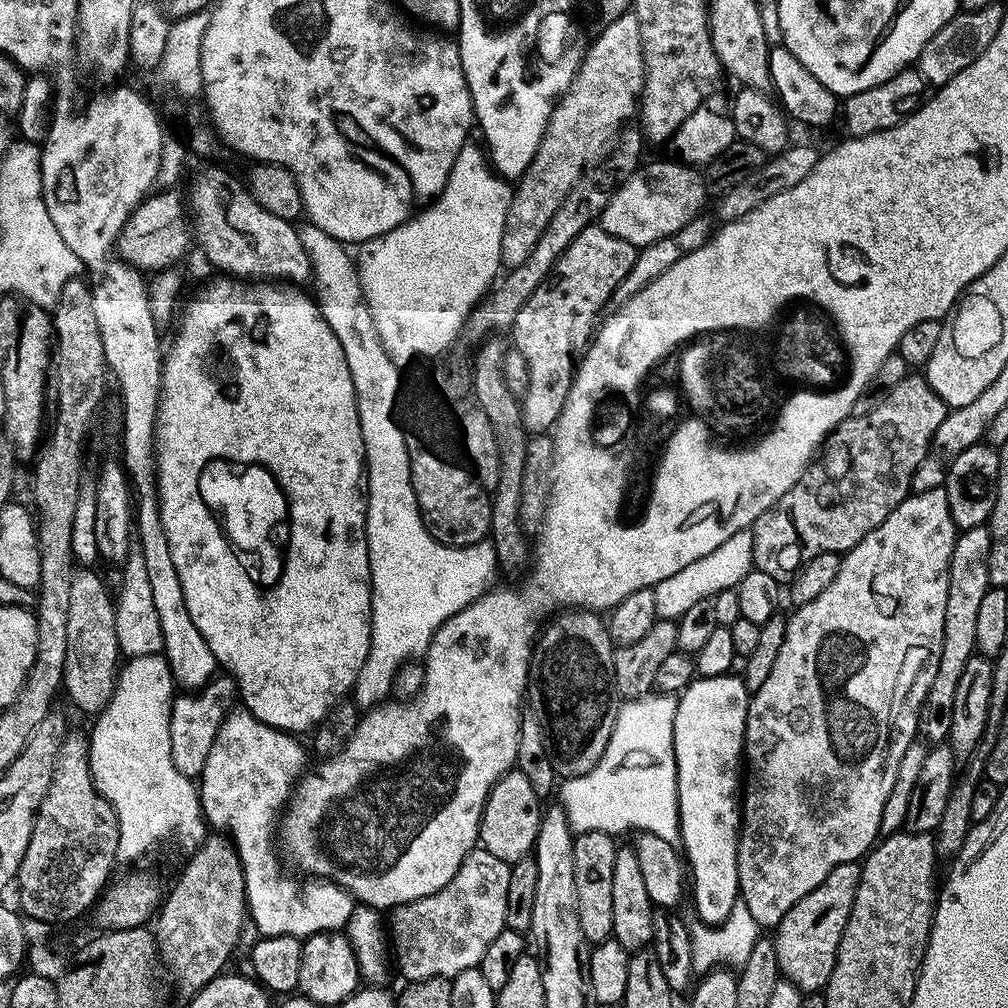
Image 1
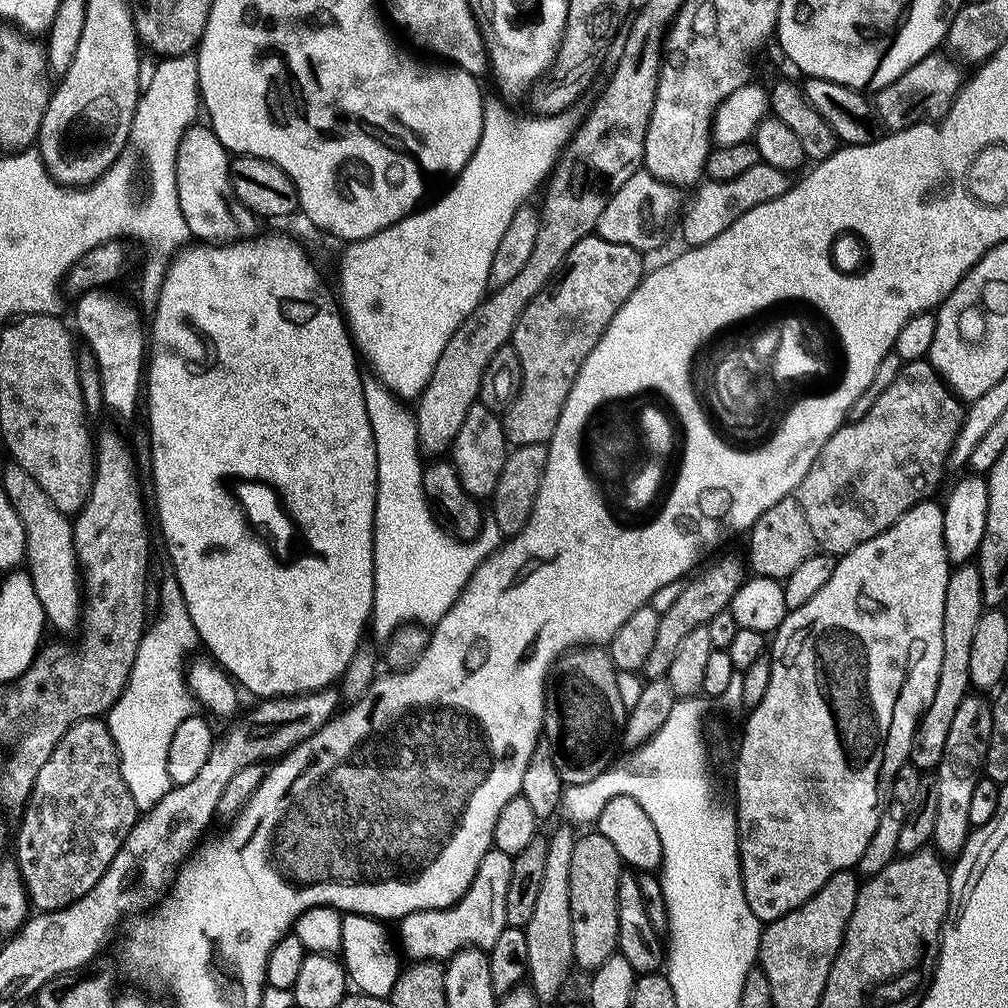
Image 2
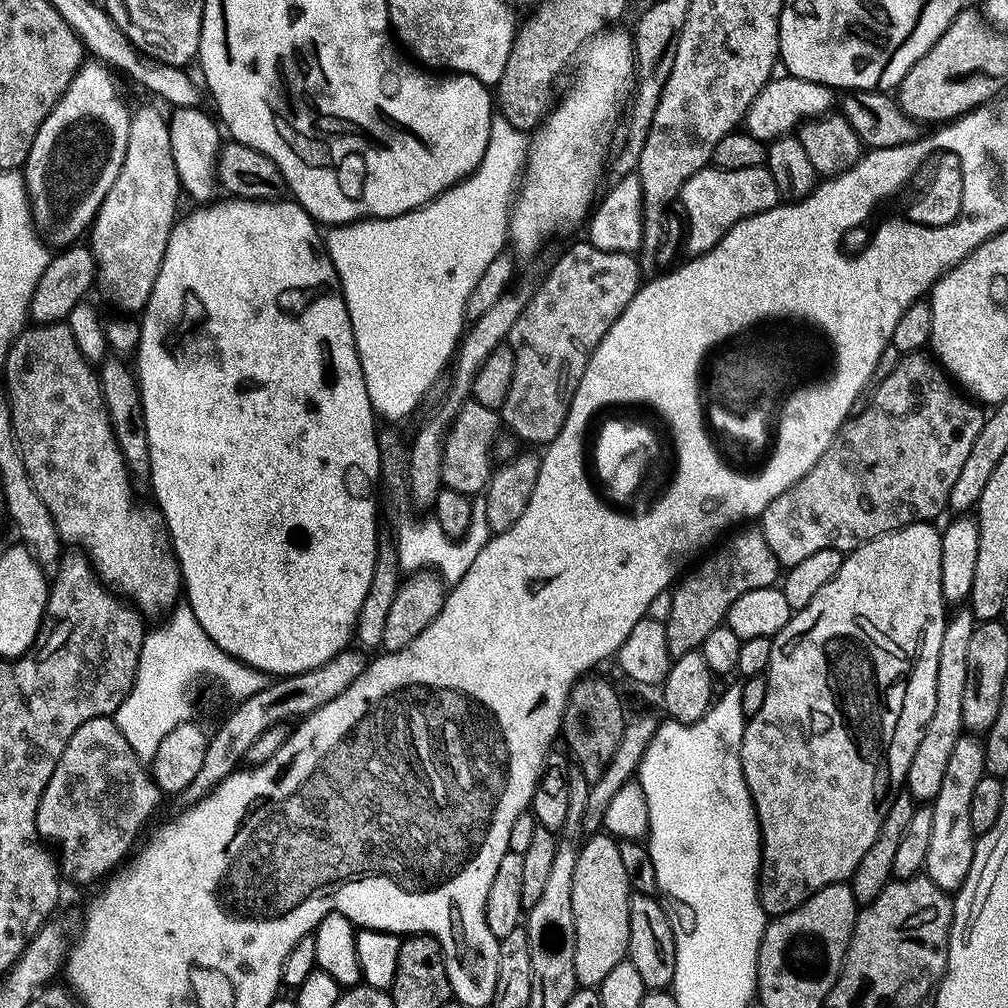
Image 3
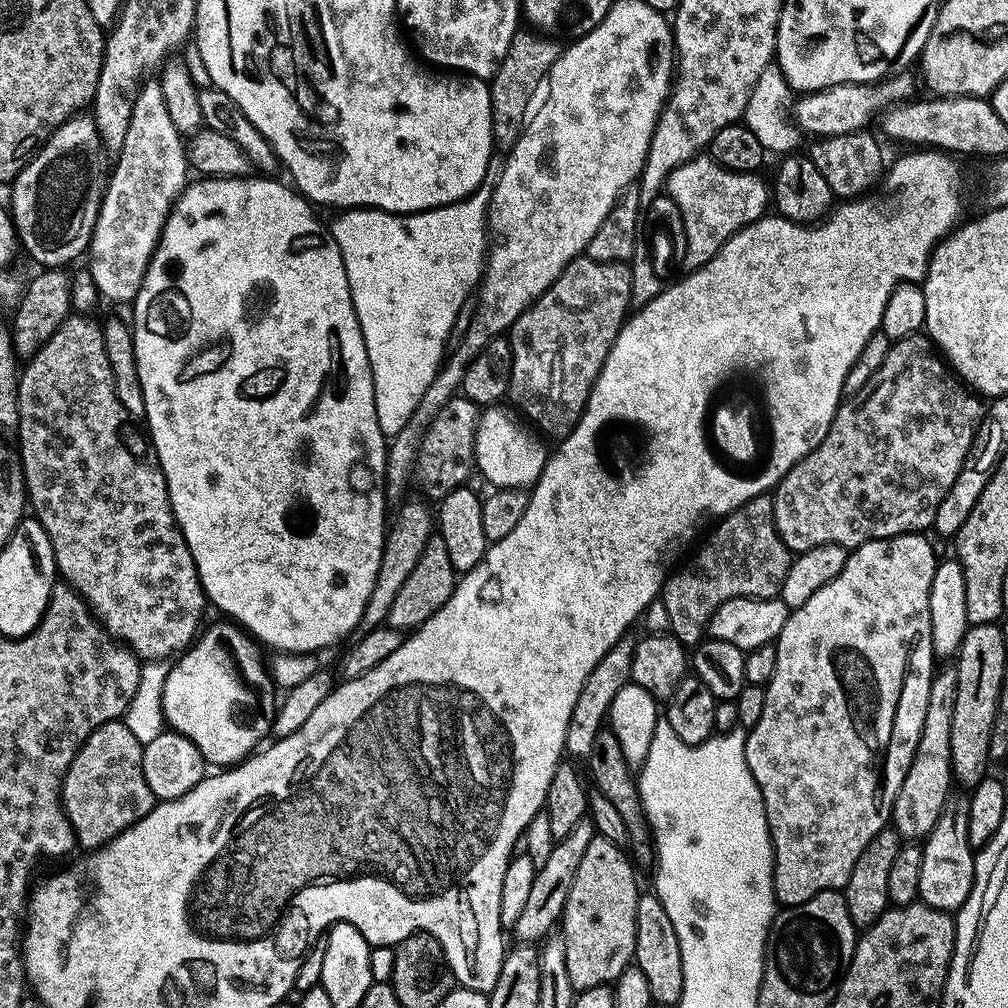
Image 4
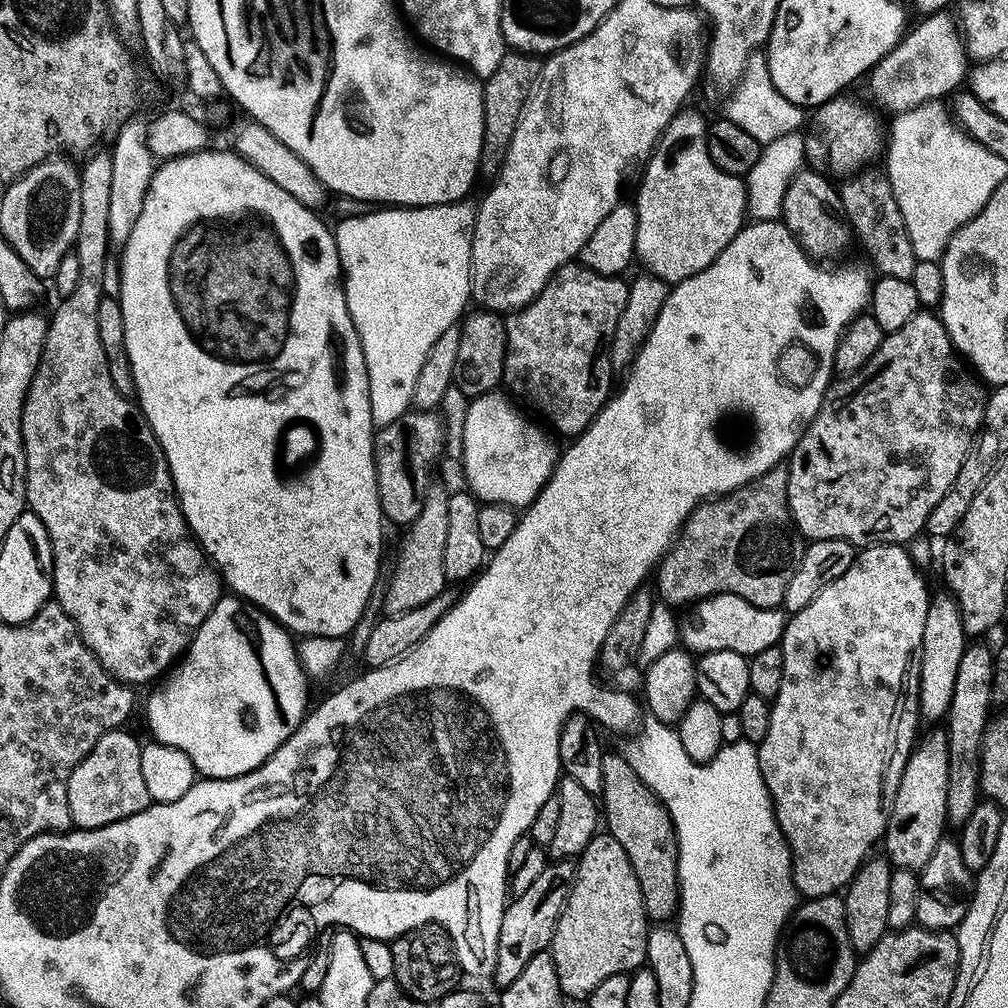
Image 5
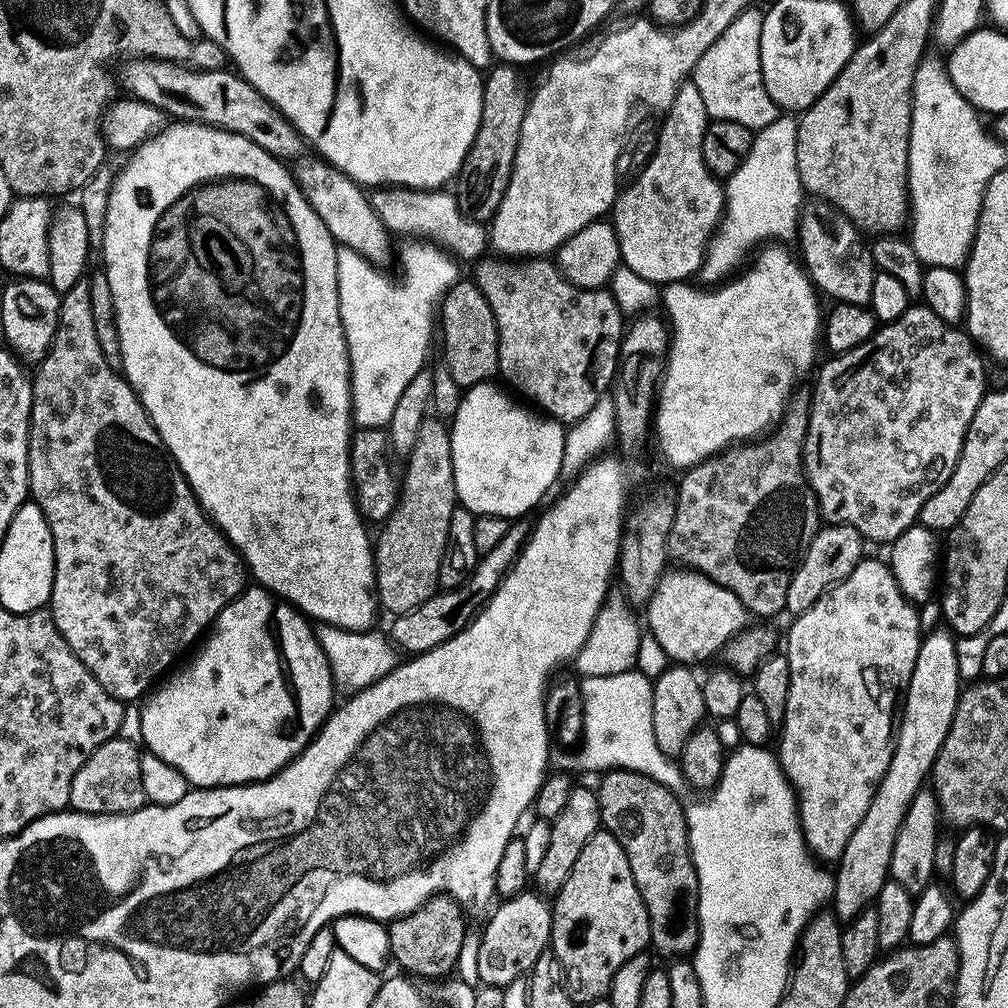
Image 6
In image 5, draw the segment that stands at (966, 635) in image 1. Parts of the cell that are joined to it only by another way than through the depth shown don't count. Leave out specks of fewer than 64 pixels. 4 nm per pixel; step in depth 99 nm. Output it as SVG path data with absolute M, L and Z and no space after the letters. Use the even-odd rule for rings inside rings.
M940 726L929 728L932 729L924 737L921 735L915 741L909 754L884 826L882 852L898 868L924 868L926 862L930 862L930 854L934 854L938 842L946 836L946 782L950 774L948 733Z

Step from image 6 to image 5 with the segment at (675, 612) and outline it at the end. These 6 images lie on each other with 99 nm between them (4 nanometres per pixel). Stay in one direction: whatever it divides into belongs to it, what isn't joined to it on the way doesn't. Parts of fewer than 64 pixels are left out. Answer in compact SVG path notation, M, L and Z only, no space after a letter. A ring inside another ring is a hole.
M720 592L717 596L705 596L695 601L690 611L692 613L680 624L680 636L684 639L683 647L693 654L732 650L751 658L784 639L786 616L780 608L759 608L746 602L746 598L738 598L738 594Z

